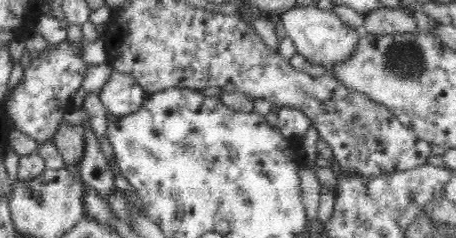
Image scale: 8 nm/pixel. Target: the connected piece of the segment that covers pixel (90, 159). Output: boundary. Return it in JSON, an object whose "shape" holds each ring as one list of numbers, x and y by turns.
{"shape":[[91,125,83,126,85,129,86,148,82,160,78,164,80,178,86,186,97,191,103,200,109,199,109,194,115,190,115,174,109,169,107,158,103,154,100,142,91,131]]}

